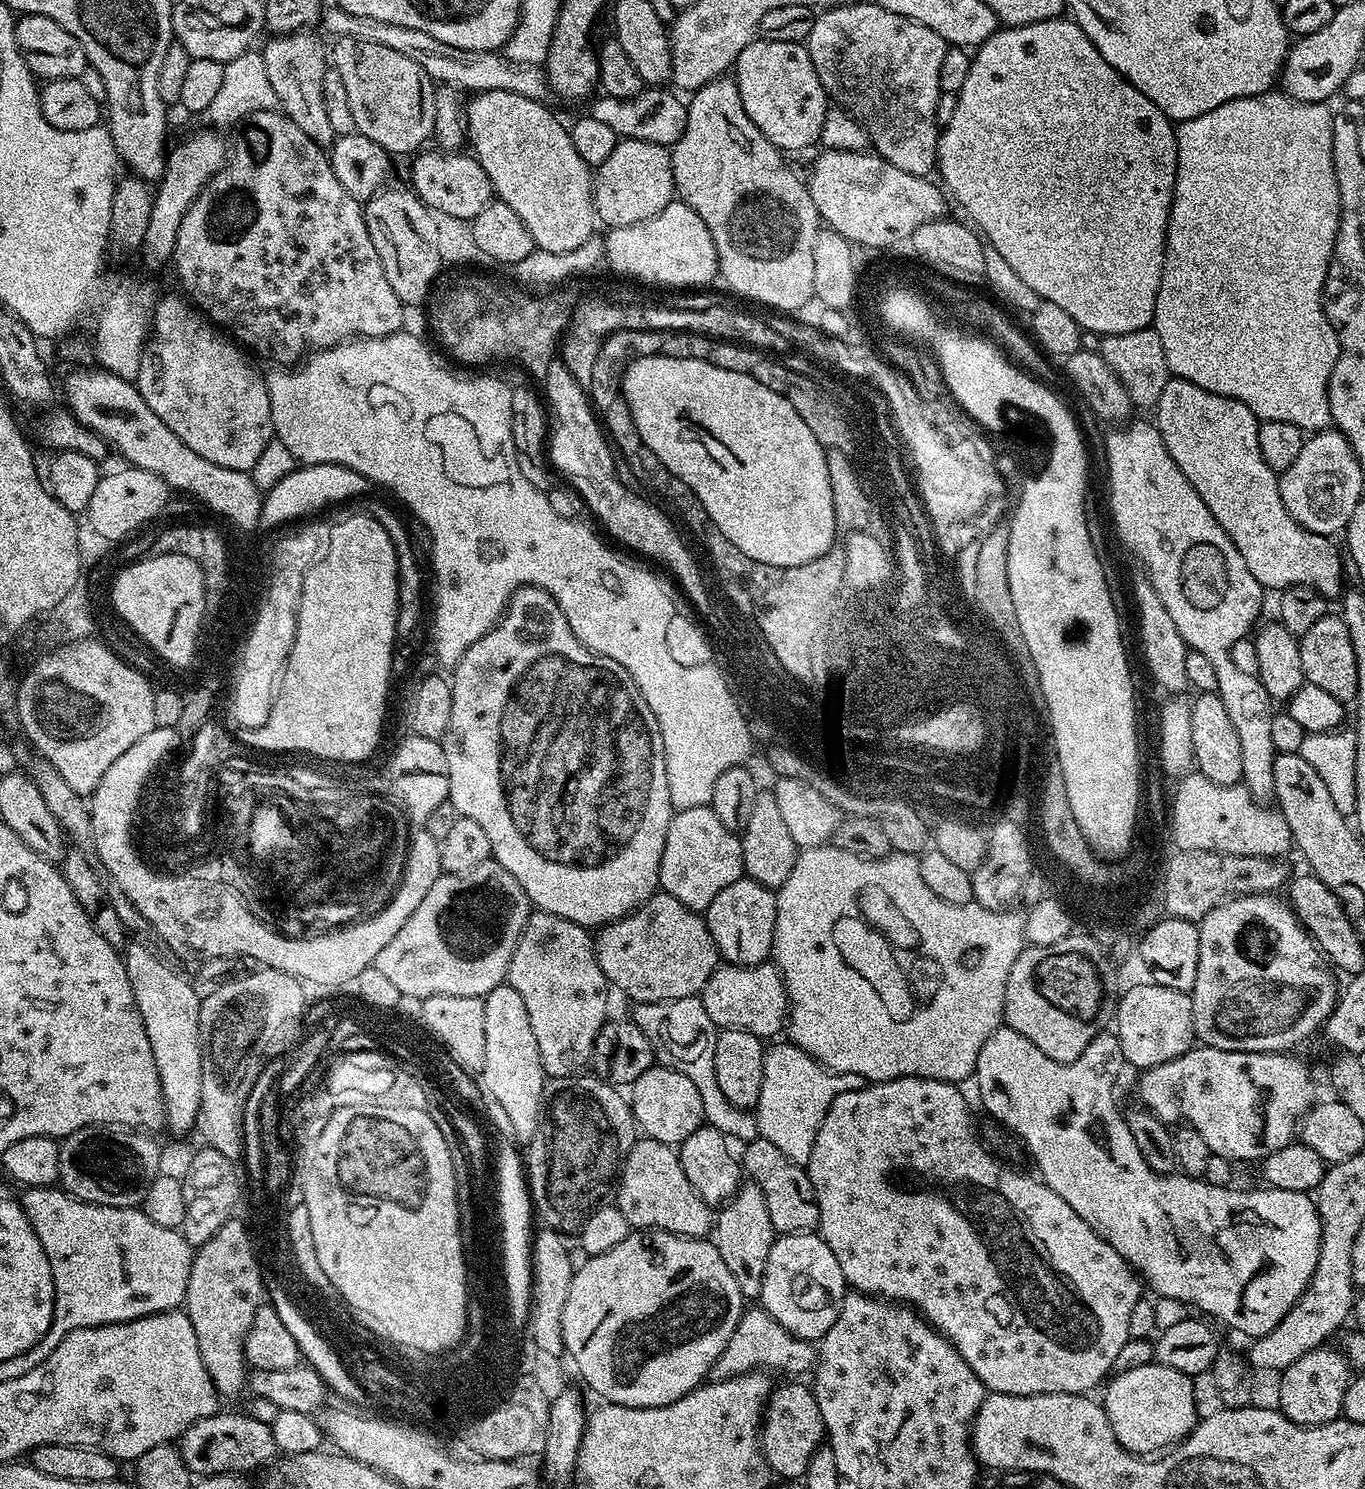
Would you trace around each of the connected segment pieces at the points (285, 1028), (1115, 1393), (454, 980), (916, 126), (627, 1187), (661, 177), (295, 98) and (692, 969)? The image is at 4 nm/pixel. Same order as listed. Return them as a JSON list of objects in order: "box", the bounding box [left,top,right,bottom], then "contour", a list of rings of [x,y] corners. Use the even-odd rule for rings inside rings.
[{"box":[198,966,305,1162],"contour":[[[260,966],[254,974],[217,983],[209,992],[212,993],[200,1001],[202,1098],[198,1130],[204,1134],[203,1141],[207,1147],[218,1150],[218,1154],[236,1162],[245,1155],[244,1111],[255,1083],[272,1064],[271,1060],[278,1059],[292,1043],[295,1045],[305,1031],[304,984],[290,974],[282,974],[282,970]]]},{"box":[1102,1362,1198,1453],"contour":[[[1147,1362],[1125,1372],[1117,1371],[1107,1384],[1102,1403],[1110,1418],[1114,1438],[1118,1438],[1118,1442],[1130,1453],[1163,1453],[1169,1446],[1175,1446],[1189,1436],[1198,1423],[1193,1377],[1170,1366]]]},{"box":[374,860,530,1002],"contour":[[[484,860],[468,872],[444,872],[434,882],[434,886],[430,886],[430,891],[426,898],[422,898],[414,914],[410,914],[406,926],[402,926],[402,930],[398,930],[398,934],[394,934],[394,938],[390,938],[390,942],[378,950],[374,967],[393,986],[398,986],[401,997],[413,996],[416,1002],[434,994],[483,998],[507,981],[510,958],[529,915],[530,901],[522,886],[518,886],[518,878],[514,878],[514,874],[510,874],[496,860]]]},{"box":[806,2,949,177],"contour":[[[844,2],[838,8],[825,8],[817,15],[814,27],[810,29],[806,47],[810,54],[810,62],[814,62],[814,70],[822,82],[825,92],[840,108],[865,128],[875,155],[894,166],[898,166],[898,170],[906,170],[906,174],[927,177],[928,171],[933,171],[936,168],[936,143],[940,141],[941,129],[936,122],[936,103],[941,93],[938,74],[942,70],[942,58],[949,50],[946,41],[938,34],[934,34],[934,30],[930,30],[930,26],[922,26],[910,18],[894,14],[883,8],[879,2],[872,2],[872,4],[848,4],[848,2]]]},{"box":[614,1138,714,1237],"contour":[[[647,1138],[637,1139],[632,1145],[624,1166],[618,1177],[618,1187],[614,1193],[616,1207],[626,1214],[626,1222],[630,1222],[636,1230],[655,1230],[658,1232],[673,1232],[679,1236],[707,1237],[714,1228],[714,1212],[709,1204],[690,1186],[686,1174],[682,1170],[677,1149],[670,1144]]]},{"box":[592,139,674,229],"contour":[[[621,139],[614,146],[614,154],[610,154],[610,158],[606,158],[606,162],[602,162],[600,168],[595,169],[594,183],[592,185],[592,200],[596,203],[596,215],[601,225],[608,224],[609,229],[621,228],[622,226],[630,226],[634,222],[642,222],[646,218],[654,218],[654,214],[658,214],[666,205],[674,198],[674,174],[672,173],[672,153],[663,144],[655,144],[654,142],[642,142],[641,140],[625,140]]]},{"box":[262,31,336,145],"contour":[[[311,31],[289,32],[271,37],[262,55],[266,62],[266,75],[270,77],[270,86],[274,86],[274,94],[278,94],[278,108],[294,122],[316,144],[331,145],[336,139],[334,126],[326,115],[326,102],[322,98],[322,82],[324,75],[330,70],[330,56],[323,44]]]},{"box":[595,891,721,1004],"contour":[[[666,891],[657,892],[620,920],[595,933],[596,957],[609,985],[625,992],[636,1004],[699,996],[710,974],[721,963],[703,915],[687,908]]]}]

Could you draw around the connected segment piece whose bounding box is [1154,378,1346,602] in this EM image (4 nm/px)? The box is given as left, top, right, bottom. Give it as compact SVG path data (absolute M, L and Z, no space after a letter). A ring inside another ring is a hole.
M1169 378L1166 390L1162 390L1162 398L1158 398L1154 415L1154 426L1159 430L1170 458L1174 458L1178 470L1186 474L1190 486L1198 490L1198 498L1206 502L1218 526L1226 530L1238 554L1242 554L1246 570L1258 578L1264 589L1283 590L1301 584L1312 588L1329 602L1335 601L1335 596L1337 599L1345 591L1344 564L1340 561L1339 550L1332 545L1333 541L1294 522L1286 506L1282 506L1278 473L1266 466L1266 458L1262 458L1262 450L1258 450L1260 424L1250 409L1237 400L1202 390L1202 386L1194 386L1194 382L1189 380Z

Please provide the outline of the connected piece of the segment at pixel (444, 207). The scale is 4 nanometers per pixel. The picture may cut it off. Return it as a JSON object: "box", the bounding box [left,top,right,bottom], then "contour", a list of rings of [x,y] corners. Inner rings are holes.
{"box":[410,150,494,222],"contour":[[[421,150],[411,157],[410,188],[433,213],[471,222],[478,214],[482,214],[482,210],[486,210],[486,206],[492,204],[494,199],[492,183],[475,155],[467,151],[464,153],[464,150],[428,151]]]}

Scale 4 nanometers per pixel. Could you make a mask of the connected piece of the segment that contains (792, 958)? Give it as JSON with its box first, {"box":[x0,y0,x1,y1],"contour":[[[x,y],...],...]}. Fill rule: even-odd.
{"box":[771,846,1026,1082],"contour":[[[835,846],[803,849],[797,855],[790,878],[786,878],[784,885],[776,892],[776,929],[771,959],[788,991],[790,1011],[786,1021],[787,1039],[833,1073],[860,1075],[866,1082],[897,1080],[903,1076],[949,1082],[961,1082],[967,1076],[969,1079],[976,1071],[978,1054],[986,1038],[990,1038],[990,1034],[1001,1027],[1006,978],[1010,978],[1010,966],[1014,966],[1018,954],[1026,947],[1025,917],[1018,913],[1016,910],[986,910],[975,902],[942,902],[942,898],[938,898],[934,890],[922,882],[920,862],[915,855],[889,854],[880,859],[867,859]]]}

